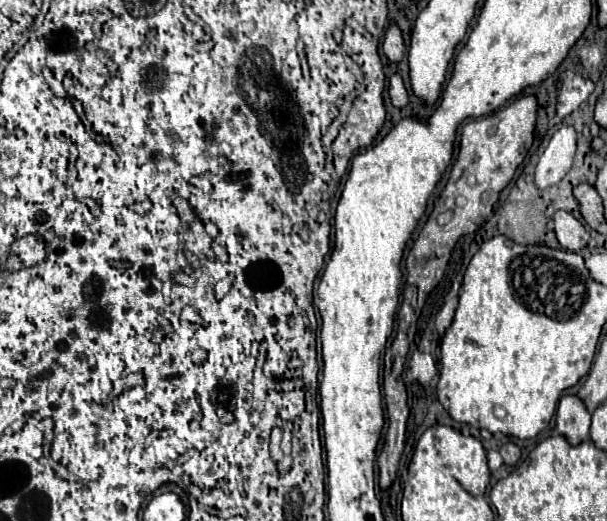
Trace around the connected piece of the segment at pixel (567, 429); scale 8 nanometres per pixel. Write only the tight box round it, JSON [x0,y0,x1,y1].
[557,395,591,445]

